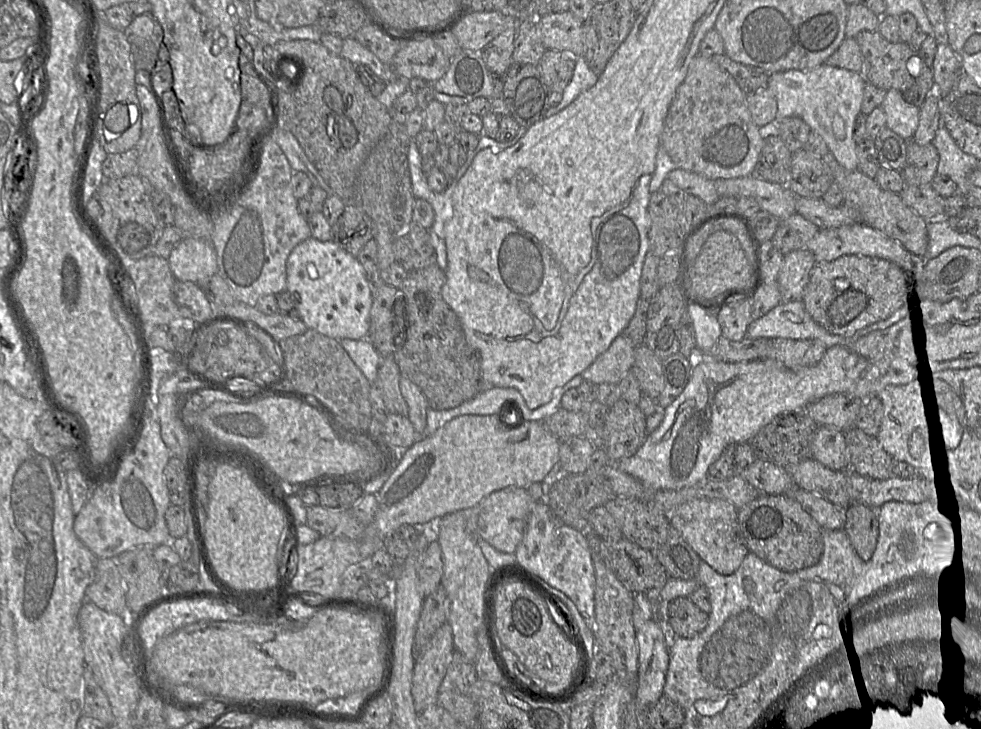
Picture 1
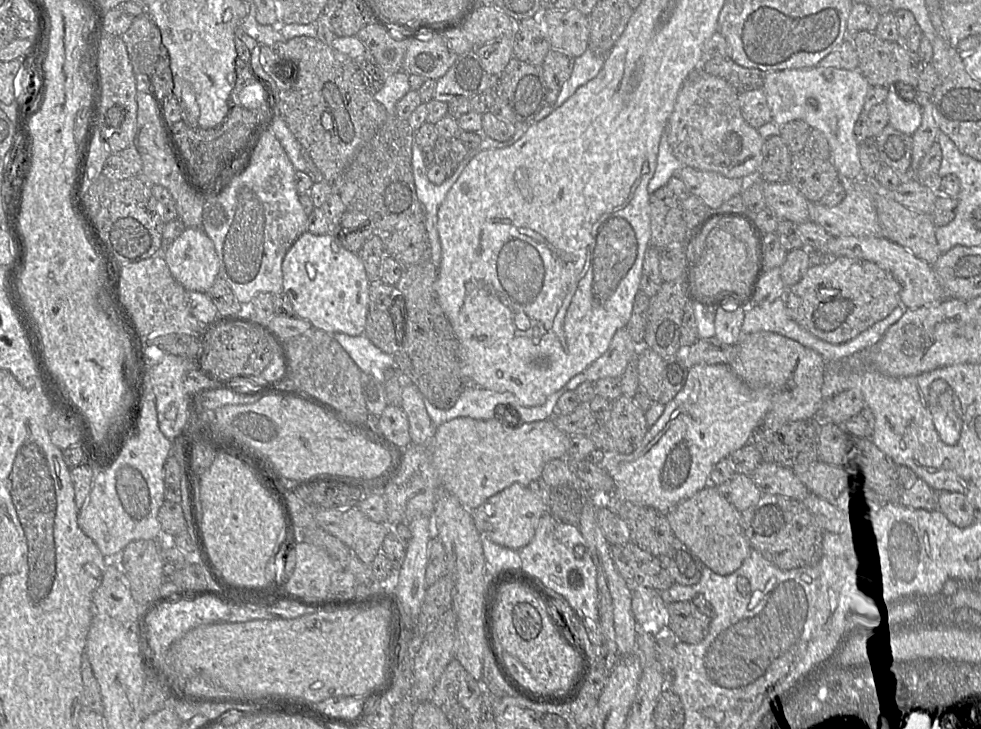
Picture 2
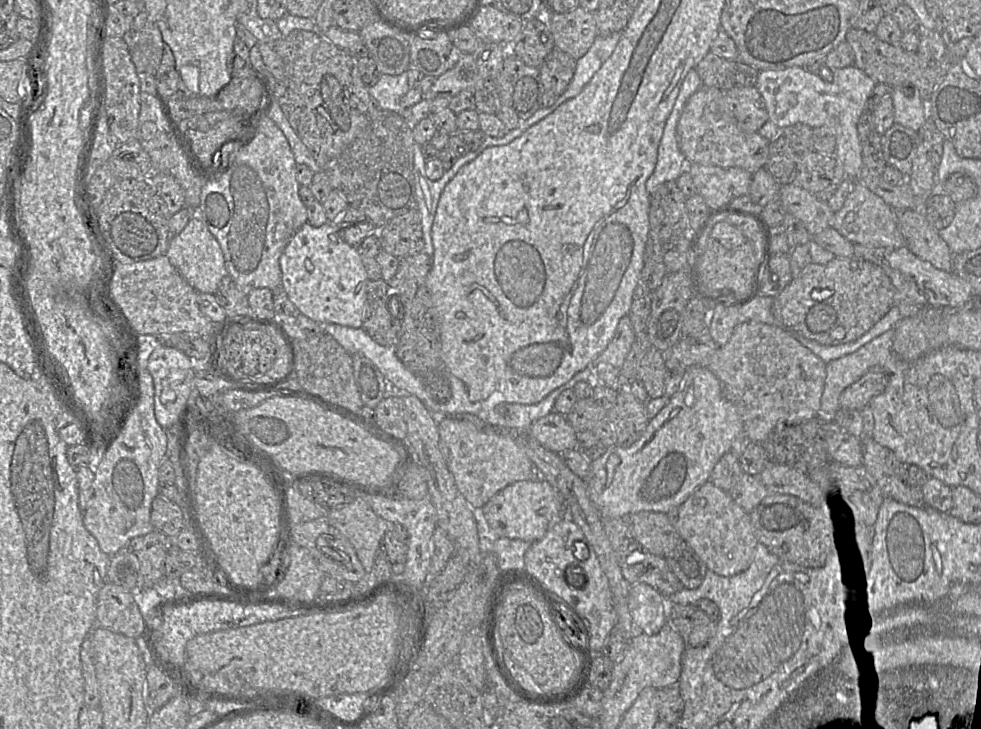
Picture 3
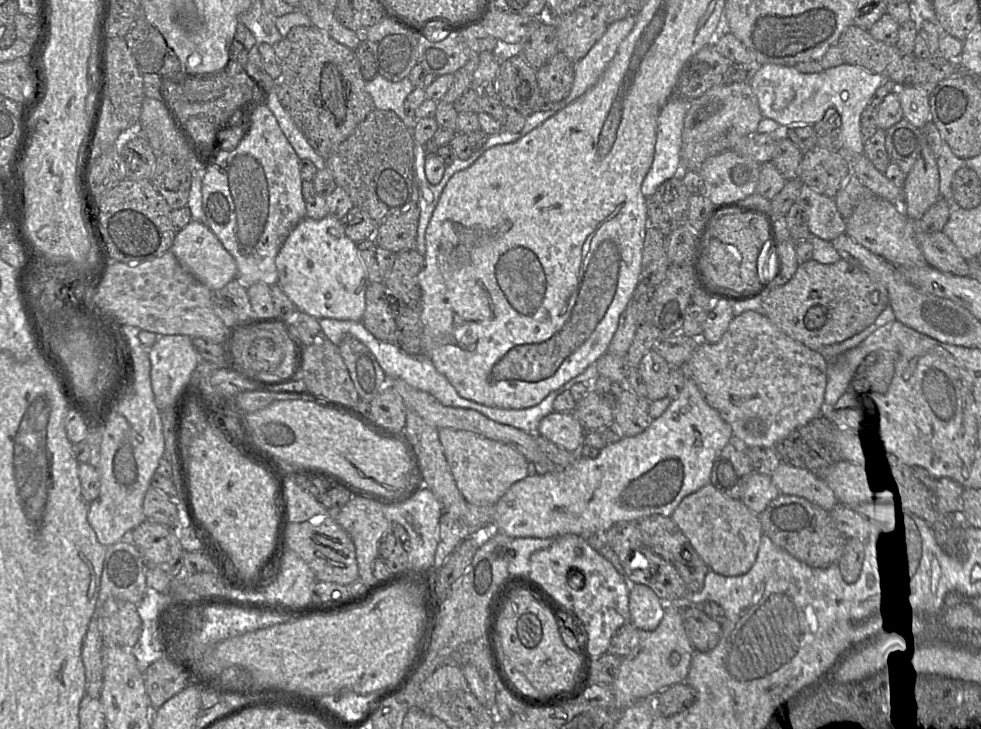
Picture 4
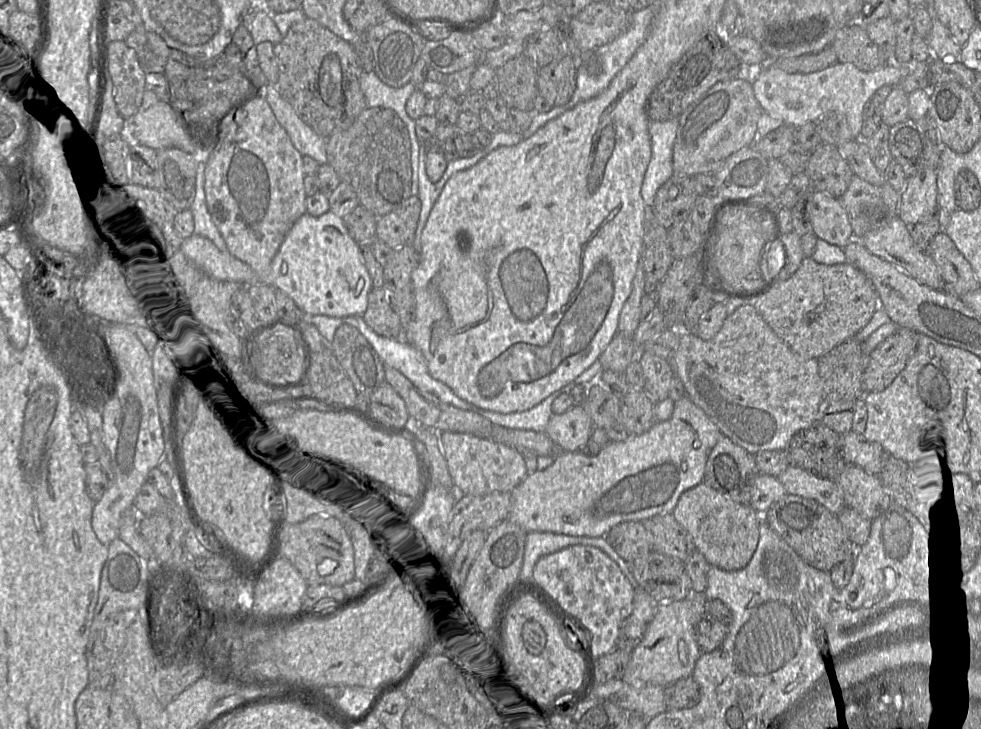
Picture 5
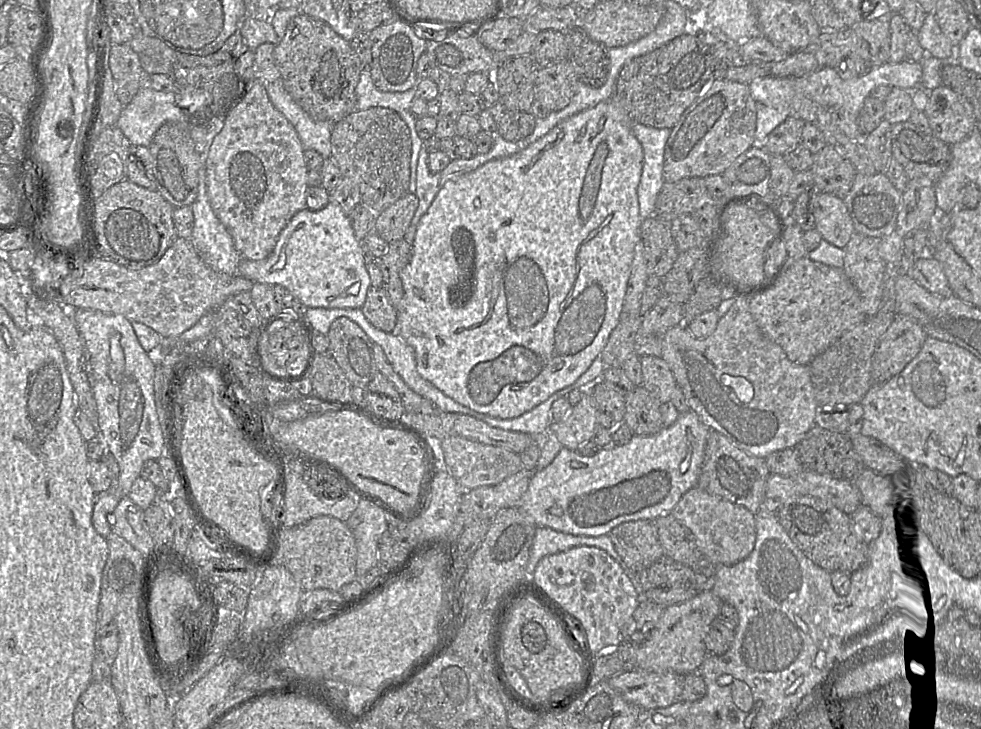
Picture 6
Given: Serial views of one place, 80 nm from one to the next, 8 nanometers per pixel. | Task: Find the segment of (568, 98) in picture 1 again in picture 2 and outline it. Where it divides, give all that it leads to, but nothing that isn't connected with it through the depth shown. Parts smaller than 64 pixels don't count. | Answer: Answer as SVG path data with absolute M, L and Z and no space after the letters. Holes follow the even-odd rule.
M590 49L574 59L574 69L570 78L563 85L556 102L551 106L542 108L535 116L534 121L539 122L559 108L575 91L593 79L602 69L606 57L595 55Z

